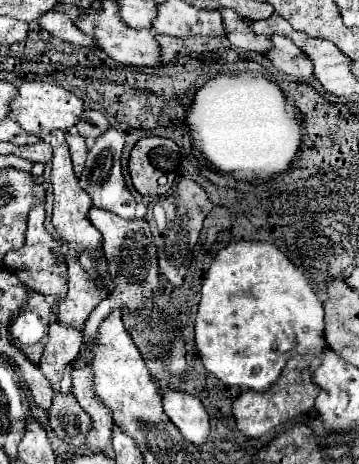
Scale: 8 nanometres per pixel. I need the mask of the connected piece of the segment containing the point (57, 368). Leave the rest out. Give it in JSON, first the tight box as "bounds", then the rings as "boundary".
{"bounds":[38,320,82,388],"boundary":[[[54,320],[50,324],[48,342],[42,354],[42,360],[38,364],[40,372],[48,376],[48,382],[54,388],[60,388],[62,374],[66,365],[70,364],[82,350],[82,334],[76,328],[68,328],[66,324],[60,324]]]}

